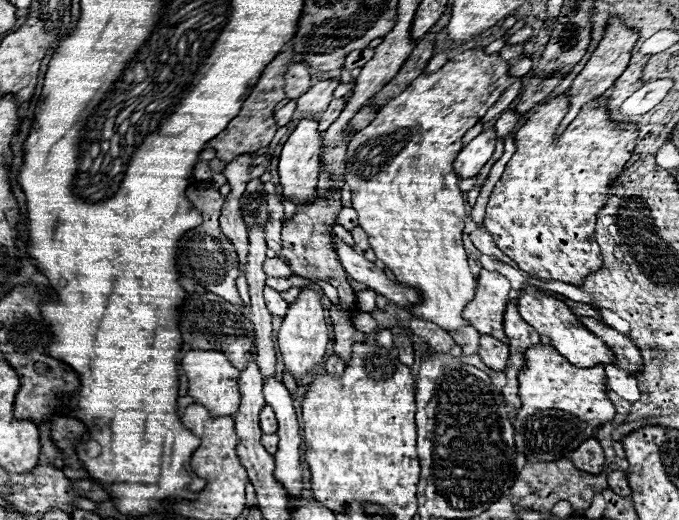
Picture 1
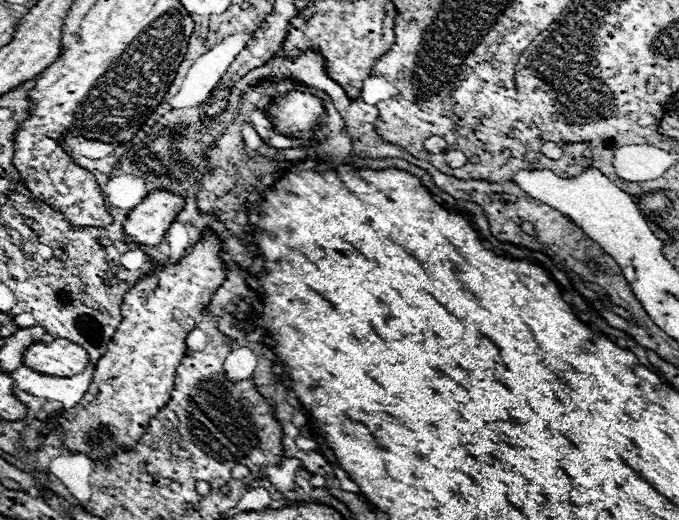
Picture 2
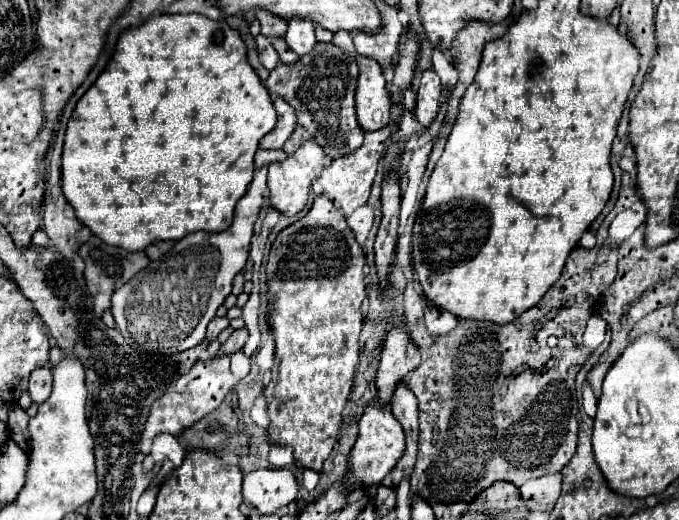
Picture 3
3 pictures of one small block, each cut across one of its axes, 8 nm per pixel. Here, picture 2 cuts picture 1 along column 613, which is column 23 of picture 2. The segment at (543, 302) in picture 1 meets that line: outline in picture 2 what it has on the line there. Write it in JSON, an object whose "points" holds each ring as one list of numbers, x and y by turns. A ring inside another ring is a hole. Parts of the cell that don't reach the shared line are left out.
{"points":[[54,338,52,342,32,344,24,352,22,362,48,376,74,376,86,370,88,354,84,348,66,338]]}

